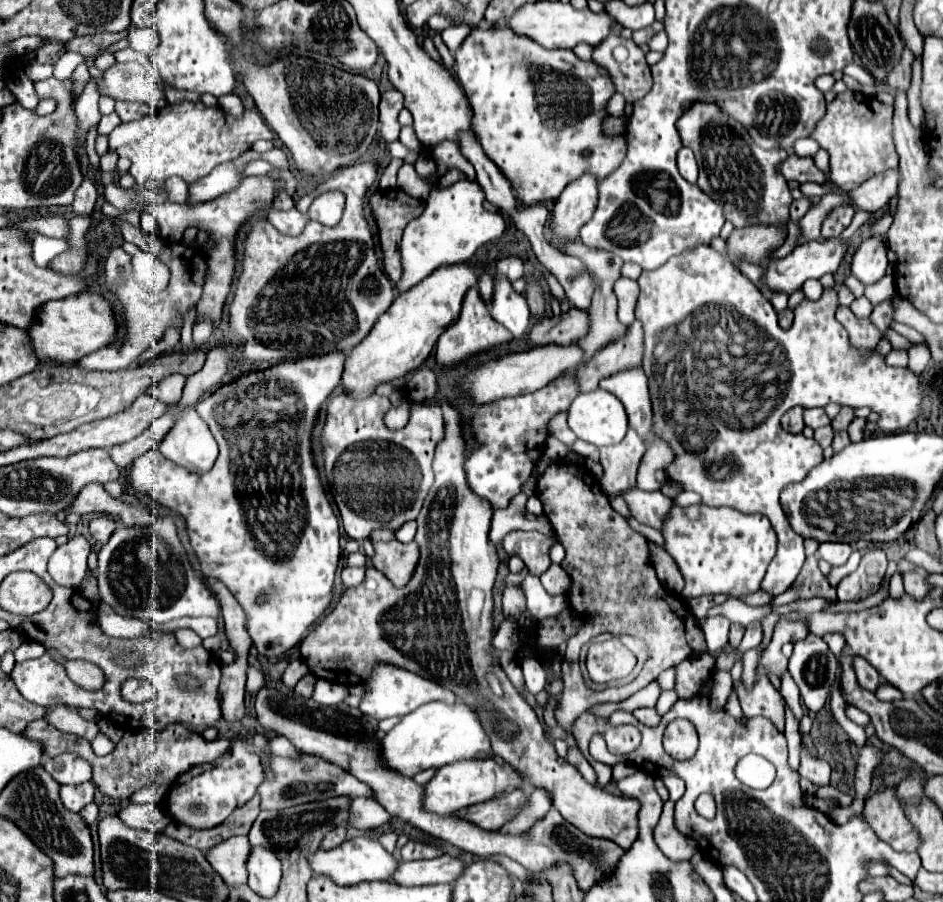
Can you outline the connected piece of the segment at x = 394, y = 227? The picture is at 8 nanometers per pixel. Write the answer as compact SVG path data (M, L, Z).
M380 190L370 198L374 216L378 220L380 230L380 244L384 254L384 272L396 284L402 278L402 260L400 260L400 240L406 224L418 218L426 204L410 198L406 192L394 190Z

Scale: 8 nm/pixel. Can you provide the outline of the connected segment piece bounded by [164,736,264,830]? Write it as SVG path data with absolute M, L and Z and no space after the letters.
M236 736L232 738L232 744L226 754L222 754L210 764L194 766L186 774L182 774L172 784L164 806L174 820L186 822L196 830L214 828L220 822L224 822L238 806L246 804L256 794L256 788L260 786L262 778L264 778L264 772L260 766L260 758L250 754L242 746L242 736Z

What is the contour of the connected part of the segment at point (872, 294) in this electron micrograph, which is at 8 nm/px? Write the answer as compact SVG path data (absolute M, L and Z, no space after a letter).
M884 276L876 284L866 286L866 298L872 302L872 306L878 306L882 300L888 300L892 296L896 296L896 288L894 288L894 278L892 276Z

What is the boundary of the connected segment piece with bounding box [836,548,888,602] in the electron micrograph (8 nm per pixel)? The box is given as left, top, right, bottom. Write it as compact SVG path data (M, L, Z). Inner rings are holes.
M868 550L862 560L860 566L848 574L846 578L842 578L842 582L836 586L838 590L838 600L840 602L852 602L852 600L864 600L872 594L878 592L880 582L884 578L888 566L888 558L882 550Z

